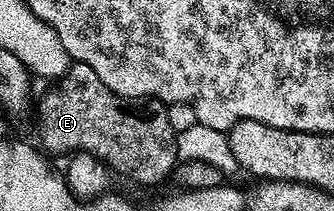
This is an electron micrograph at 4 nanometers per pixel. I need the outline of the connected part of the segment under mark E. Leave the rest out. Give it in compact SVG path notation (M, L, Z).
M76 63L70 64L67 72L62 77L56 78L54 85L57 86L42 95L41 110L37 113L37 129L41 132L42 141L40 144L50 154L89 153L118 178L126 177L137 185L159 184L172 171L173 164L178 164L175 126L169 122L170 110L162 102L156 99L141 99L134 103L130 98L121 97L107 88L103 79L99 79L95 71L91 71L91 67Z

